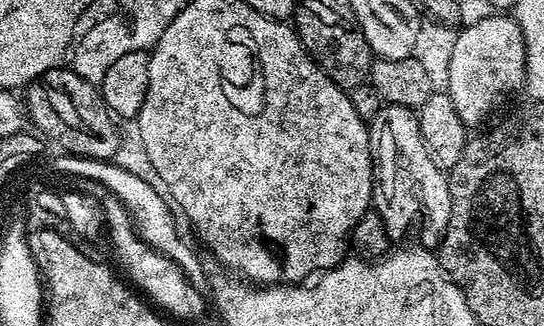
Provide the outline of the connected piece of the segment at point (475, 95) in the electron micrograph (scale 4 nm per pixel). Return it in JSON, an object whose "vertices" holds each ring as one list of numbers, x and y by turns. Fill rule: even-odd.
{"vertices":[[486,17,455,34,446,94,467,127,484,120,504,99,523,86,526,76,526,43,515,20]]}

